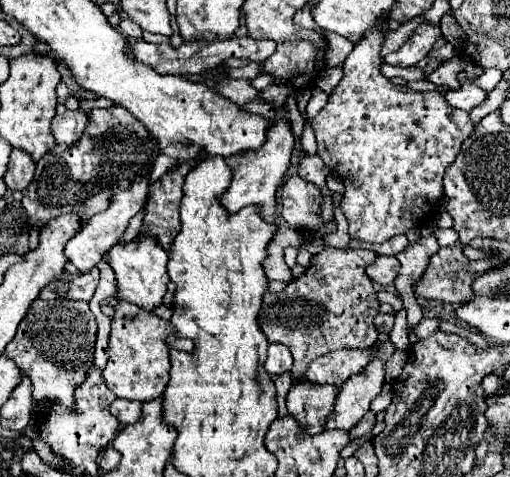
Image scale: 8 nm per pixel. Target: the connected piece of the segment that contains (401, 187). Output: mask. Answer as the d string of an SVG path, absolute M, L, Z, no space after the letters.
M374 28L354 46L344 62L344 76L330 94L326 106L310 120L316 134L318 156L330 172L344 182L344 200L340 204L348 226L350 238L360 242L386 242L396 234L406 234L414 226L422 226L434 216L442 192L442 176L446 166L454 162L460 144L472 134L468 112L458 110L446 102L438 92L416 92L408 86L392 84L382 72L380 50L384 44L384 30Z

